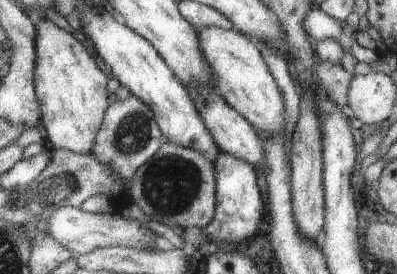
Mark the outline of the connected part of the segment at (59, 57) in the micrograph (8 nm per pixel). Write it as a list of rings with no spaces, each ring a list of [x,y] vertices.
[[[40,18],[37,30],[35,93],[41,106],[43,133],[56,149],[90,155],[108,108],[106,74],[86,52],[84,44],[49,19]]]

